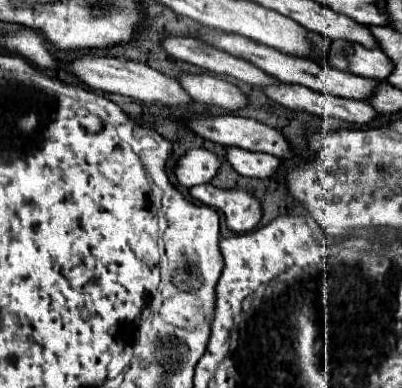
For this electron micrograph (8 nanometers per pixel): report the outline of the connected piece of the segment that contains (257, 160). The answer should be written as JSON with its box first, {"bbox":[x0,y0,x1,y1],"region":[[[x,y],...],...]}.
{"bbox":[225,147,279,177],"region":[[[227,147],[225,149],[225,159],[229,165],[245,177],[271,177],[273,171],[279,167],[279,159],[269,155],[269,153],[253,153],[245,151],[241,147]]]}

